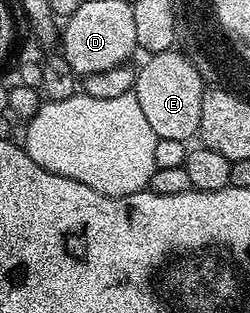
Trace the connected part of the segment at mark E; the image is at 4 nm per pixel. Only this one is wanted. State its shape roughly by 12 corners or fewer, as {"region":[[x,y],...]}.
{"region":[[185,54],[149,55],[133,94],[157,138],[188,142],[206,85]]}

